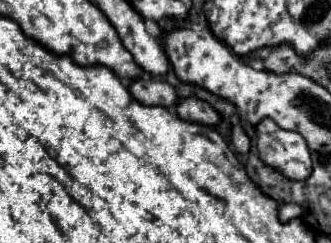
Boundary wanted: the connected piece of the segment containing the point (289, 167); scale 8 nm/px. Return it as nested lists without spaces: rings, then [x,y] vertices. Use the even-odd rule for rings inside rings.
[[[270,118],[258,122],[258,150],[268,166],[278,168],[292,180],[304,180],[312,172],[312,160],[304,138],[297,132],[281,129]]]

